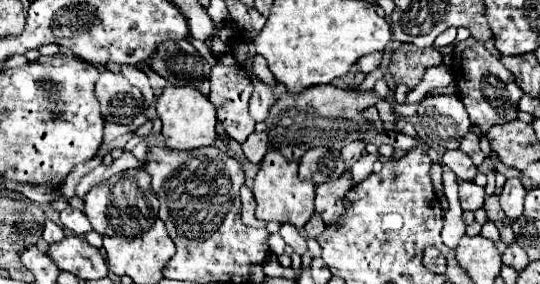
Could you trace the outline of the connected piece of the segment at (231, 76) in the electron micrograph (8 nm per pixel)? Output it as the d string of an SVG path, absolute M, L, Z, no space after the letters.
M219 60L209 73L209 81L209 99L217 107L217 121L225 127L225 133L231 139L245 143L255 131L255 119L249 115L253 83L239 65L227 67Z

